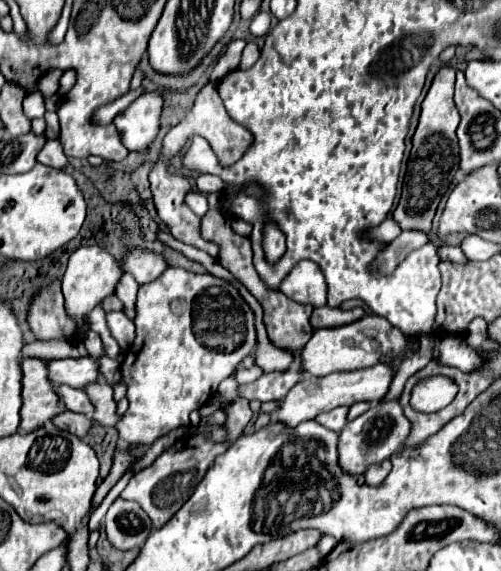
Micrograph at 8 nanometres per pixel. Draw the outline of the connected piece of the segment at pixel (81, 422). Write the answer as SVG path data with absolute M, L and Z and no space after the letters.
M63 411L63 413L55 415L55 417L51 419L51 423L53 423L55 427L59 427L59 429L65 429L65 431L81 437L81 439L85 439L87 429L89 429L89 425L91 425L91 421L89 421L85 415L73 413L73 411Z

